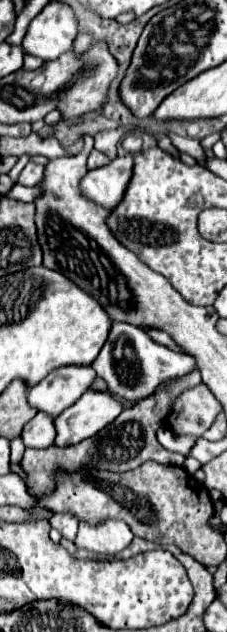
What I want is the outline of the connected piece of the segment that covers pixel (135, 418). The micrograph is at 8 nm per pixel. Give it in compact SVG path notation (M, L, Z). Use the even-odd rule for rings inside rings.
M175 386L169 392L155 392L151 398L145 398L141 402L137 402L131 408L125 408L115 422L111 422L109 426L105 426L99 434L95 434L93 438L87 438L75 446L67 446L67 448L59 448L59 446L49 446L43 450L35 450L35 448L27 448L25 456L21 460L23 470L29 476L29 492L39 496L43 492L51 492L53 490L53 474L57 468L65 468L65 470L73 470L73 468L81 468L81 466L103 466L105 470L111 472L127 472L133 470L137 466L141 466L147 460L159 462L159 464L173 464L173 466L183 466L185 458L181 454L163 450L163 446L159 446L155 432L157 428L161 428L167 420L167 414L171 410L171 404L175 400Z

